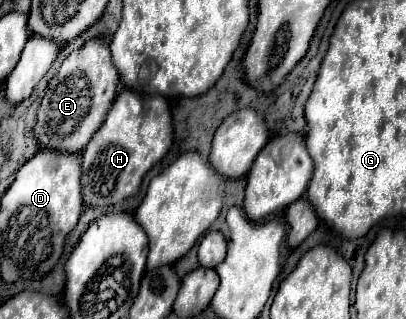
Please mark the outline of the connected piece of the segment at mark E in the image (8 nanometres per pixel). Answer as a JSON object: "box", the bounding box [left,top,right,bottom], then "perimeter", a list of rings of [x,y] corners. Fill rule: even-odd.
{"box":[33,37,119,153],"perimeter":[[[95,37],[87,41],[81,49],[73,51],[57,75],[49,81],[45,97],[37,111],[37,125],[33,127],[35,139],[45,149],[81,153],[93,133],[105,121],[105,115],[117,95],[119,75],[111,61],[111,51],[105,39]],[[57,141],[57,143],[55,143]]]}

